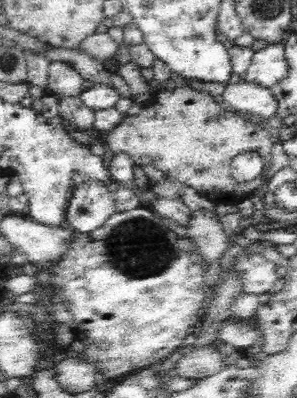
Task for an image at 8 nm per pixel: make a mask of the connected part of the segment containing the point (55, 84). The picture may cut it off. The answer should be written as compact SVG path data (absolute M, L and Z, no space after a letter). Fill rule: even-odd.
M54 61L49 66L49 80L45 90L56 97L79 96L82 89L82 75L62 61Z

